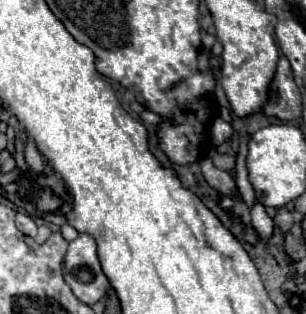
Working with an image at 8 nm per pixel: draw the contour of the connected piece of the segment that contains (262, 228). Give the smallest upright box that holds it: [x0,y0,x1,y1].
[250,199,274,239]

